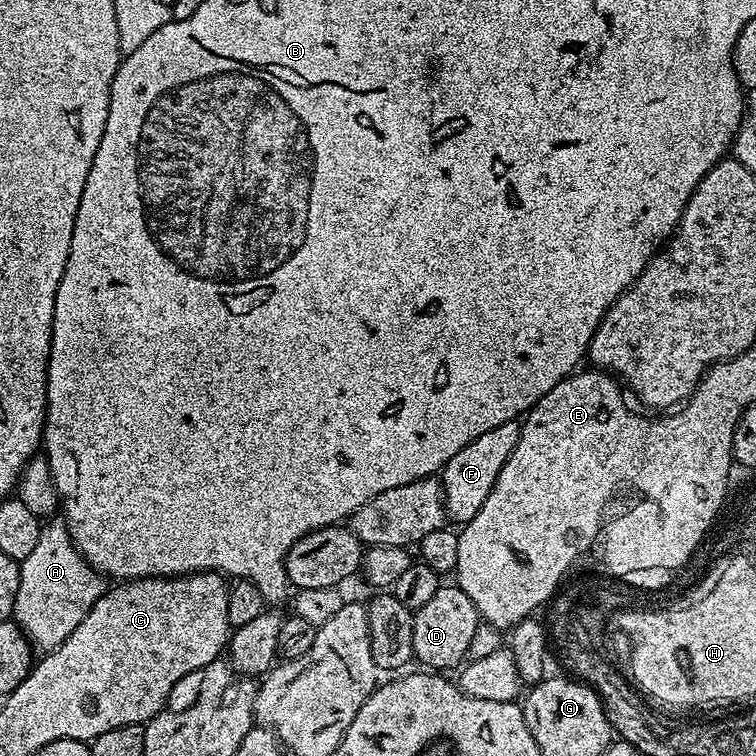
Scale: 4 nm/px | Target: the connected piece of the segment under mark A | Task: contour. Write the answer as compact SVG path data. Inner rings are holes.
M60 518L49 519L41 527L34 551L25 560L19 561L19 565L14 620L37 649L56 648L74 634L74 626L78 626L78 622L90 614L90 606L102 598L106 590L105 577L84 561L84 555L74 546L68 527Z

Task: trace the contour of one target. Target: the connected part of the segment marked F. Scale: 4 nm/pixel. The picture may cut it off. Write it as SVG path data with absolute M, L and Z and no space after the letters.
M516 420L502 422L502 426L494 426L494 430L486 430L486 434L478 434L470 446L462 446L450 462L439 473L440 485L444 487L444 510L447 519L453 525L463 526L482 510L482 502L486 502L486 494L494 488L494 482L498 480L498 474L510 458L514 446L518 446L520 437L520 424Z

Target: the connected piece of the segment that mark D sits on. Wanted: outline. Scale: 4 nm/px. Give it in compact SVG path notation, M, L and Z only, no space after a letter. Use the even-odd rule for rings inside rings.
M458 586L440 587L426 602L426 606L415 609L412 622L414 628L414 657L421 660L423 667L428 670L448 670L463 665L466 660L468 643L474 638L478 626L482 622L480 611L466 598L466 594Z

